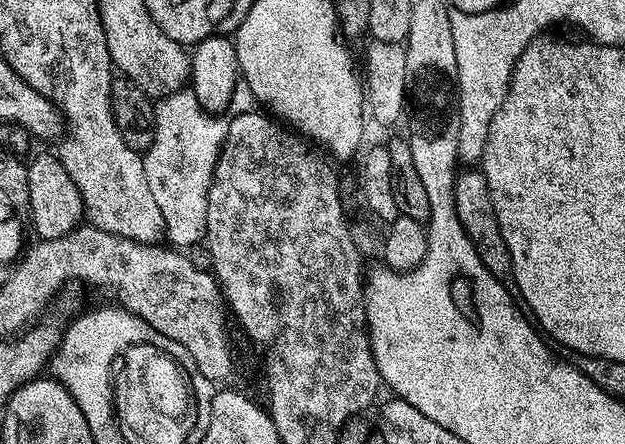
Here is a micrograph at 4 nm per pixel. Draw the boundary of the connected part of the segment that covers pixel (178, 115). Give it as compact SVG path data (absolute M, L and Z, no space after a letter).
M180 89L160 99L154 104L152 142L142 154L144 174L163 215L166 240L176 248L188 249L205 237L208 189L229 122L207 113L191 89Z

